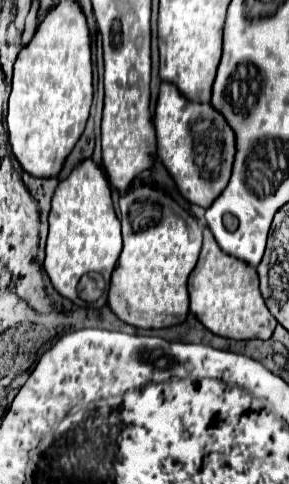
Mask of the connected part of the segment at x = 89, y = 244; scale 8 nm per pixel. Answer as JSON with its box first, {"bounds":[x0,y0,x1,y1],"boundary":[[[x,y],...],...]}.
{"bounds":[43,158,121,306],"boundary":[[[89,158],[81,162],[55,190],[53,208],[49,214],[49,238],[46,241],[43,268],[49,274],[53,288],[61,296],[69,298],[77,306],[87,306],[77,296],[79,278],[87,272],[101,272],[105,280],[109,280],[121,248],[121,224],[115,216],[107,176]]]}

